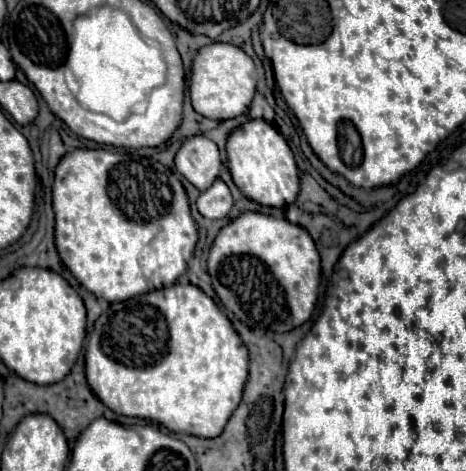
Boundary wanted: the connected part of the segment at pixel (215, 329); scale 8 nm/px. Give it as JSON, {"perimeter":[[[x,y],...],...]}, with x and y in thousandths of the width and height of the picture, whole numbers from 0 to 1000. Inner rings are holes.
{"perimeter":[[[376,601],[264,643],[242,643],[234,660],[204,682],[191,711],[182,792],[195,830],[238,873],[333,894],[371,919],[453,932],[479,915],[496,877],[517,856],[530,809],[530,737],[453,631],[410,601]]]}

